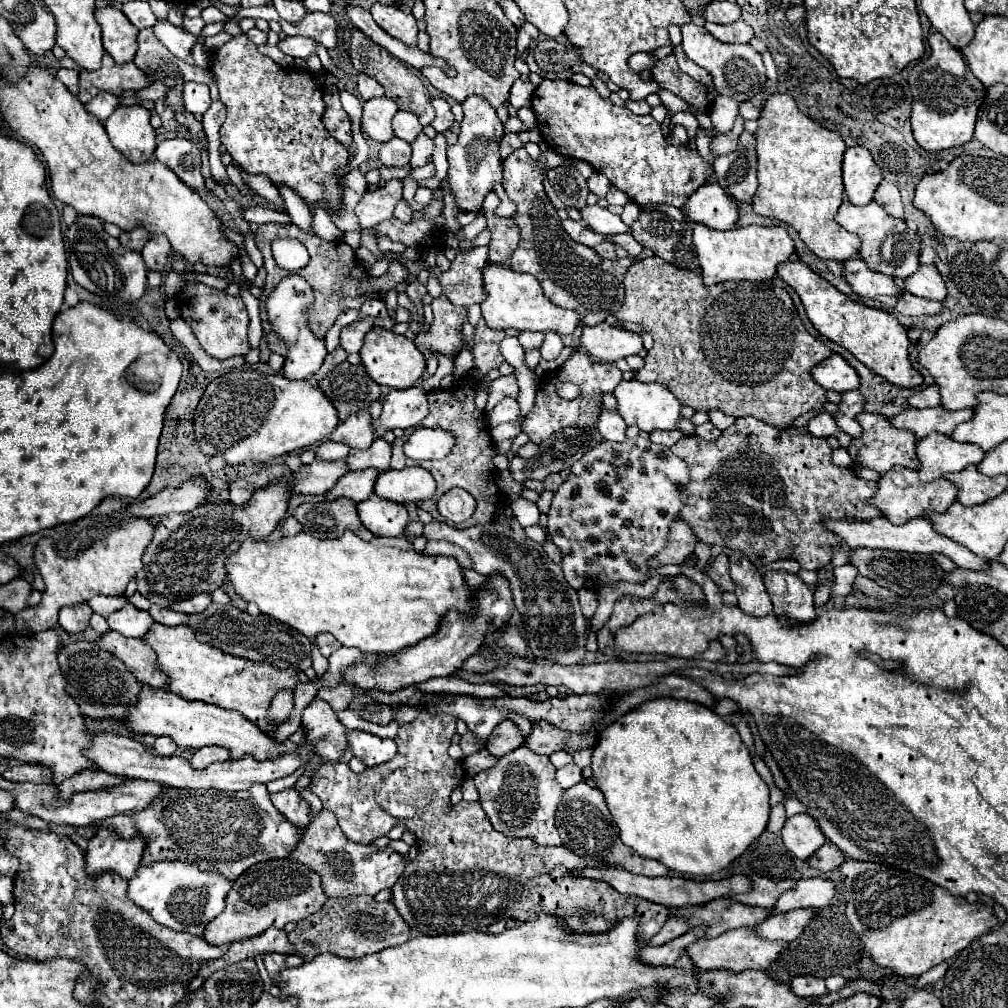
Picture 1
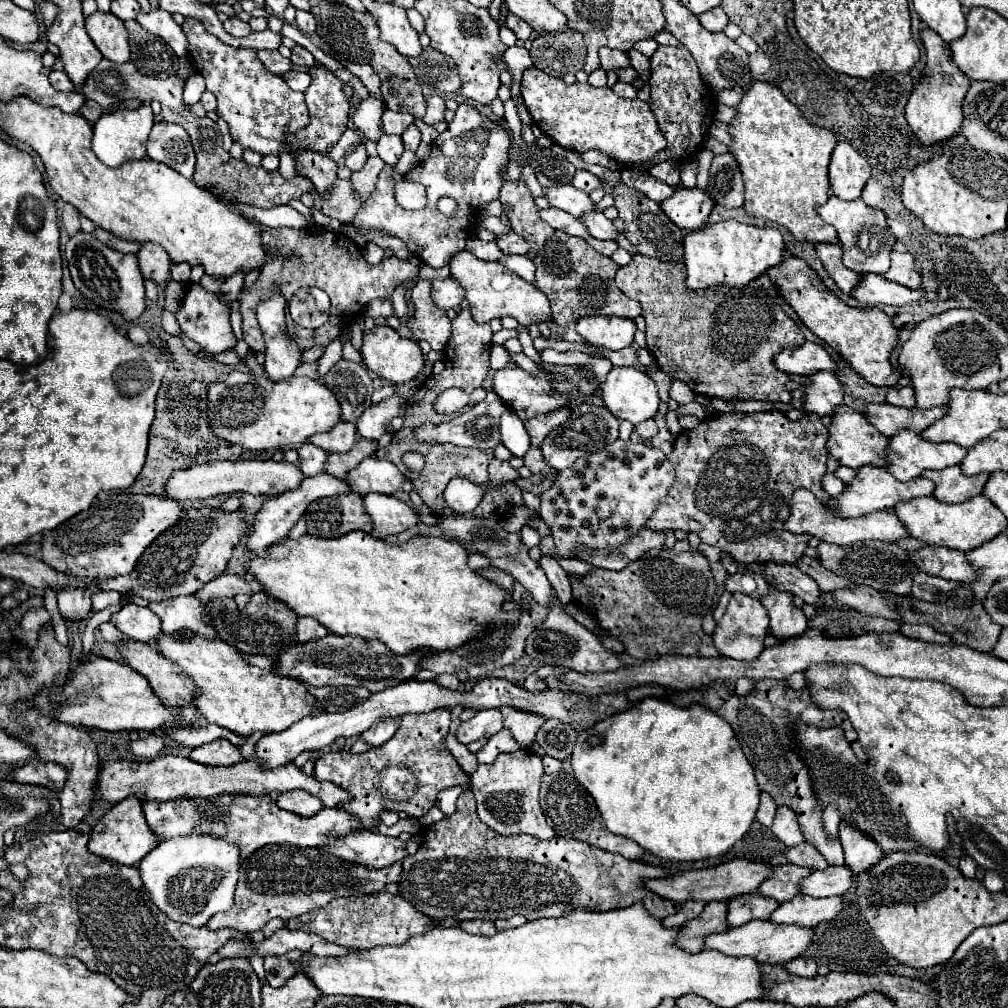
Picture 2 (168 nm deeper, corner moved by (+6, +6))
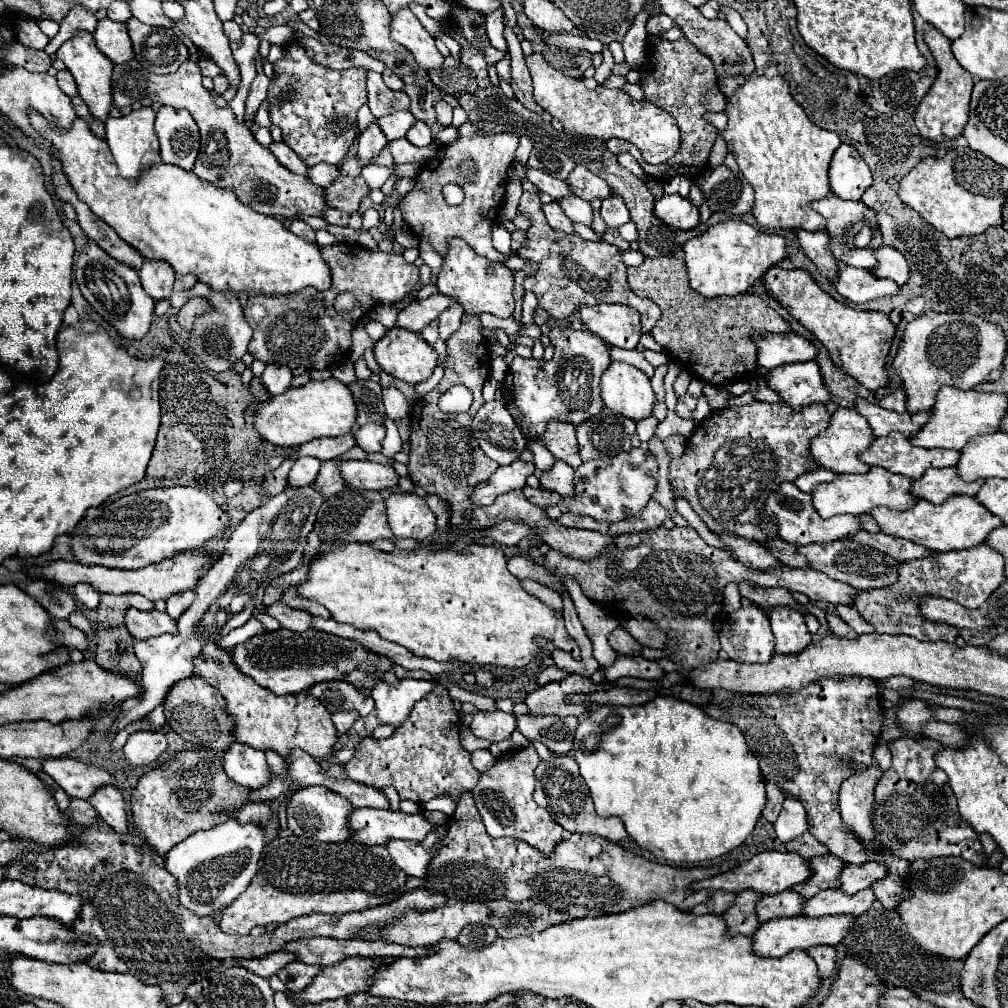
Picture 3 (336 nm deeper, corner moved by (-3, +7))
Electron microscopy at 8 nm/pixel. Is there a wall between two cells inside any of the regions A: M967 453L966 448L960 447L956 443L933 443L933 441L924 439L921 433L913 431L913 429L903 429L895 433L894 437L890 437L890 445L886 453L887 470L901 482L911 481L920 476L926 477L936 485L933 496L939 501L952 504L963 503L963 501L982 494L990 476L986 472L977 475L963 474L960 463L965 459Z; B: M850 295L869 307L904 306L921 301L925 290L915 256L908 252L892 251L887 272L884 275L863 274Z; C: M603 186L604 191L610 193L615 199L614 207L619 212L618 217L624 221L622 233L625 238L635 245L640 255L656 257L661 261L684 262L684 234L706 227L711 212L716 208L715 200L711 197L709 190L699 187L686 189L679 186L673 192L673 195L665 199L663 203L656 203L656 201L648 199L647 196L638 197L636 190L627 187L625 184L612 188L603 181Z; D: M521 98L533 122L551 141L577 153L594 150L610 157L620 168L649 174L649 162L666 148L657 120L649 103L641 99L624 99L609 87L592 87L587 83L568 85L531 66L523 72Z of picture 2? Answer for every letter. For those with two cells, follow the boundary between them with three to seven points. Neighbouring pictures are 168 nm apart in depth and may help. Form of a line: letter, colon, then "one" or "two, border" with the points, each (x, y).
A: two, border (959, 465), (952, 464), (941, 469), (928, 469), (922, 475)
B: two, border (884, 275), (888, 280), (908, 288), (921, 288)
C: two, border (660, 203), (660, 208), (685, 232)
D: one

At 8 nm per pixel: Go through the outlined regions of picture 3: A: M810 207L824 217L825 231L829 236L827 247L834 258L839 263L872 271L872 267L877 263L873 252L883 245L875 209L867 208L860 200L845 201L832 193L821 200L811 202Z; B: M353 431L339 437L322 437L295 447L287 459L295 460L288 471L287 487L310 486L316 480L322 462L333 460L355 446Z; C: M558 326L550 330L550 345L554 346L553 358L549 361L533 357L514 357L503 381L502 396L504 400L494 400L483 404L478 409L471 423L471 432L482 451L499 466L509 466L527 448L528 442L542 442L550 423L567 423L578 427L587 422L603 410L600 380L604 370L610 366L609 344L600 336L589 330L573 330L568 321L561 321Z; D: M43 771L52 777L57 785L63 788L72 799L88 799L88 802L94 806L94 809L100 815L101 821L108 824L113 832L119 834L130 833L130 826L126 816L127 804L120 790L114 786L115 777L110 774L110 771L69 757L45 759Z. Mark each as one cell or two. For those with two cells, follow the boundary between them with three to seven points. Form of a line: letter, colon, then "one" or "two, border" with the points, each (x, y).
A: one
B: two, border (295, 461), (306, 455), (322, 461)
C: two, border (504, 401), (504, 405), (517, 429), (527, 442)
D: two, border (113, 785), (108, 784), (100, 787), (89, 799)

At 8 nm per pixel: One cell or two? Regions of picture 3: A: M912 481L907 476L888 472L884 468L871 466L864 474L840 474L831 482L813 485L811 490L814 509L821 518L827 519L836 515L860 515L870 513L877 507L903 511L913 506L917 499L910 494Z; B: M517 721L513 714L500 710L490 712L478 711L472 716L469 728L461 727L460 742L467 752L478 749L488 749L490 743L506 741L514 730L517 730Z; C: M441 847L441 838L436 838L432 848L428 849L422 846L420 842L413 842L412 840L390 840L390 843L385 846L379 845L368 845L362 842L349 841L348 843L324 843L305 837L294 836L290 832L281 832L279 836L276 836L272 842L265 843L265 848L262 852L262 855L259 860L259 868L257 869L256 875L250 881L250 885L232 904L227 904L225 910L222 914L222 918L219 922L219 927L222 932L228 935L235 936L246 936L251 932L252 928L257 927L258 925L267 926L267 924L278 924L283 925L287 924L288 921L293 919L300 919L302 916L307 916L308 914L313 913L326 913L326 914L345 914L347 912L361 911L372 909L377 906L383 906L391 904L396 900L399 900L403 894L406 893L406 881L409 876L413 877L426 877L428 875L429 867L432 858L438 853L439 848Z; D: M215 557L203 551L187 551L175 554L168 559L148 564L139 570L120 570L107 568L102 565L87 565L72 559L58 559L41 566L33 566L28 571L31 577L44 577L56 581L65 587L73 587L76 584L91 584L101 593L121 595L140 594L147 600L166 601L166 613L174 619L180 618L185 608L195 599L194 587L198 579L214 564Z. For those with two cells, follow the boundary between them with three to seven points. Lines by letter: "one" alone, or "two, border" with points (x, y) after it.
A: one
B: two, border (469, 726), (469, 729), (476, 736), (488, 739), (491, 742)
C: two, border (385, 846), (392, 861), (408, 876)
D: two, border (192, 591), (184, 589), (172, 593), (166, 600)

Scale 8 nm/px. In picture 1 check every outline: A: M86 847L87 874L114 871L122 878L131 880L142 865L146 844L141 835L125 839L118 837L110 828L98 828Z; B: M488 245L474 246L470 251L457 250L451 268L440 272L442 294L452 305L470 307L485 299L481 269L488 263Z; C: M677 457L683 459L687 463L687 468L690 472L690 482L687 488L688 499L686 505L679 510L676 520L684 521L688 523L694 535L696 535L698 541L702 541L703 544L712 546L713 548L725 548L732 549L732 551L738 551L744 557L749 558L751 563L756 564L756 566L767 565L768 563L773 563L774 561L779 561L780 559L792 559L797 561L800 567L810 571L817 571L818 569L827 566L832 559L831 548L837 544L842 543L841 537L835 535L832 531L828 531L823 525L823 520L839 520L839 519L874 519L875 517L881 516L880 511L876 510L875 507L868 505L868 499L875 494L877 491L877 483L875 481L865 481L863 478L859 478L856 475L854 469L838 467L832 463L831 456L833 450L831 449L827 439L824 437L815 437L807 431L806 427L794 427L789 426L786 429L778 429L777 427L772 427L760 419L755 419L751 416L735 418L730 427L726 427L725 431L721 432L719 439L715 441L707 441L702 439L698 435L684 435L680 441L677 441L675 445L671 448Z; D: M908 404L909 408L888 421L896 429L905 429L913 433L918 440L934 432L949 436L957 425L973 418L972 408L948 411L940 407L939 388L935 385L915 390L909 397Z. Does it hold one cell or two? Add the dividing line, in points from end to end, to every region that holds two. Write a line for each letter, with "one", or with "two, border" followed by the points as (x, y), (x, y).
A: one
B: one
C: one
D: two, border (910, 406), (919, 408), (939, 406)

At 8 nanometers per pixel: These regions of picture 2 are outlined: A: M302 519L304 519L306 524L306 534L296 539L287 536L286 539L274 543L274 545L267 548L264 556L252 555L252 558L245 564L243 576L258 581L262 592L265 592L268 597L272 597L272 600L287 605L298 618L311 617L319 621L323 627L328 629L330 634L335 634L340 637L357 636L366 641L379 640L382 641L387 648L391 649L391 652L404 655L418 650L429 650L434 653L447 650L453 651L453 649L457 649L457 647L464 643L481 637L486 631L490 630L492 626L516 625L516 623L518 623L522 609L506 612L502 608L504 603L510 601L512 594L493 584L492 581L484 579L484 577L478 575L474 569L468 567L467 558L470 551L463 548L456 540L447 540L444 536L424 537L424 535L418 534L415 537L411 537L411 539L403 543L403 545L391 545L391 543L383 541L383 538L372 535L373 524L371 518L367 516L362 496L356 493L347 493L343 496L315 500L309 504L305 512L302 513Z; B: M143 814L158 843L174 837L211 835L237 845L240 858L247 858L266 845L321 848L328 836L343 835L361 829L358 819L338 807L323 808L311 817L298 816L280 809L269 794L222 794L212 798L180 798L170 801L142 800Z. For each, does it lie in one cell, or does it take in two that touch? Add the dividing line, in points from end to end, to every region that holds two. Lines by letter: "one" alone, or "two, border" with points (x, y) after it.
A: two, border (306, 534), (329, 538), (345, 534), (351, 530), (364, 530), (371, 534)
B: one

